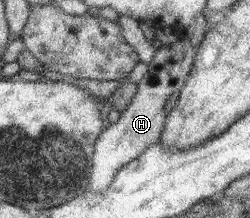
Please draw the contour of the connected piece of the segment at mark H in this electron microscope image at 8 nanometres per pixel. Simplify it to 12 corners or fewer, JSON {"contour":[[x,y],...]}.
{"contour":[[196,47],[156,50],[131,102],[97,137],[88,190],[160,142],[166,101]]}

